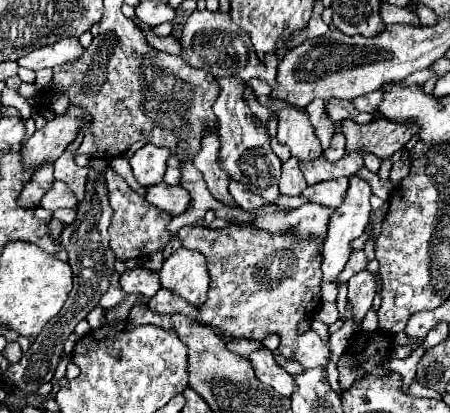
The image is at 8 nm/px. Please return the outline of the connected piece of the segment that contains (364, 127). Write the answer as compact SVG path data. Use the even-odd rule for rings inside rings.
M377 116L367 124L357 124L353 120L341 122L341 132L347 140L347 152L351 150L369 150L379 158L389 158L393 152L401 150L411 136L419 132L415 122L393 122L389 118Z

